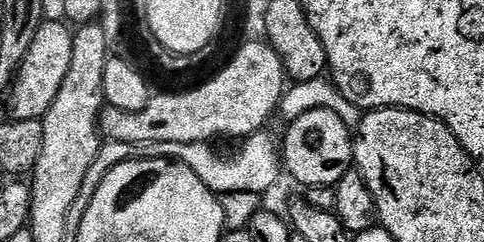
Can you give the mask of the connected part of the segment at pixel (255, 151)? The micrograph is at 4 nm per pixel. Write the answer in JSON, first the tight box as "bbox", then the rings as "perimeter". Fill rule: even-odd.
{"bbox":[74,129,283,216],"perimeter":[[[268,129],[257,130],[250,138],[244,139],[237,150],[237,154],[217,154],[216,145],[208,142],[176,142],[175,144],[119,144],[105,142],[99,156],[95,156],[95,164],[87,172],[87,180],[83,180],[83,188],[79,188],[79,200],[75,200],[74,215],[80,216],[89,207],[89,201],[95,196],[99,184],[115,168],[124,162],[132,162],[138,158],[159,160],[166,158],[168,162],[181,162],[207,184],[213,194],[222,196],[233,192],[249,192],[260,196],[267,195],[269,189],[283,178],[283,146]]]}

